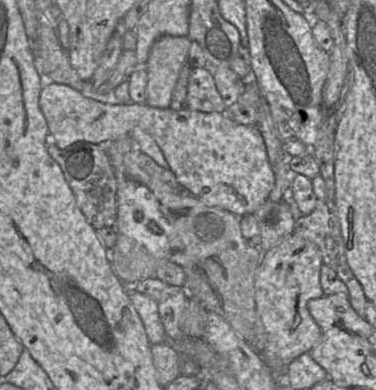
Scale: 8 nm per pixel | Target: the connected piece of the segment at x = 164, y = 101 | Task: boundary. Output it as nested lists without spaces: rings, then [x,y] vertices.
[[[163,35],[152,45],[145,64],[147,86],[145,103],[151,107],[168,108],[192,40],[186,36]]]

